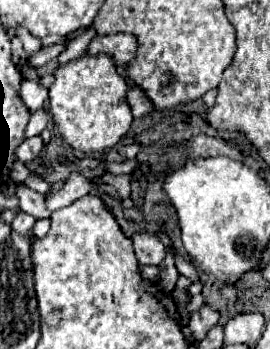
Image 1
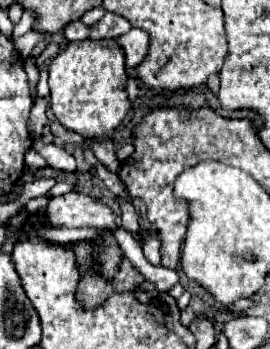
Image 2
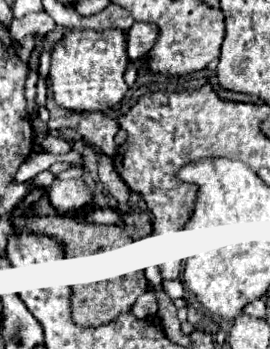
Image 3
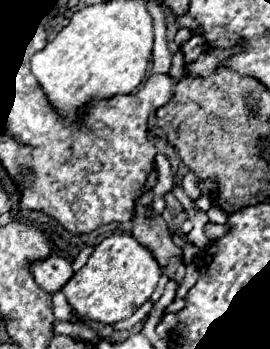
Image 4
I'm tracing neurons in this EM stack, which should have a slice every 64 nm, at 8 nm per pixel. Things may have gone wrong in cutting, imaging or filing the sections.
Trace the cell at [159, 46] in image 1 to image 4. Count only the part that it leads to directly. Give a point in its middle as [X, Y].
[26, 308]

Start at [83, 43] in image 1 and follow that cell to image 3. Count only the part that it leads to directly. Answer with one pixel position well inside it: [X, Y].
[92, 6]

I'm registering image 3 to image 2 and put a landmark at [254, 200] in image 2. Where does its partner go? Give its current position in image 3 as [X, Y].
[252, 188]

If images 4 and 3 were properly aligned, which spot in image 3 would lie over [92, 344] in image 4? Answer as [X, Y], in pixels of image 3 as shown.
[74, 0]

